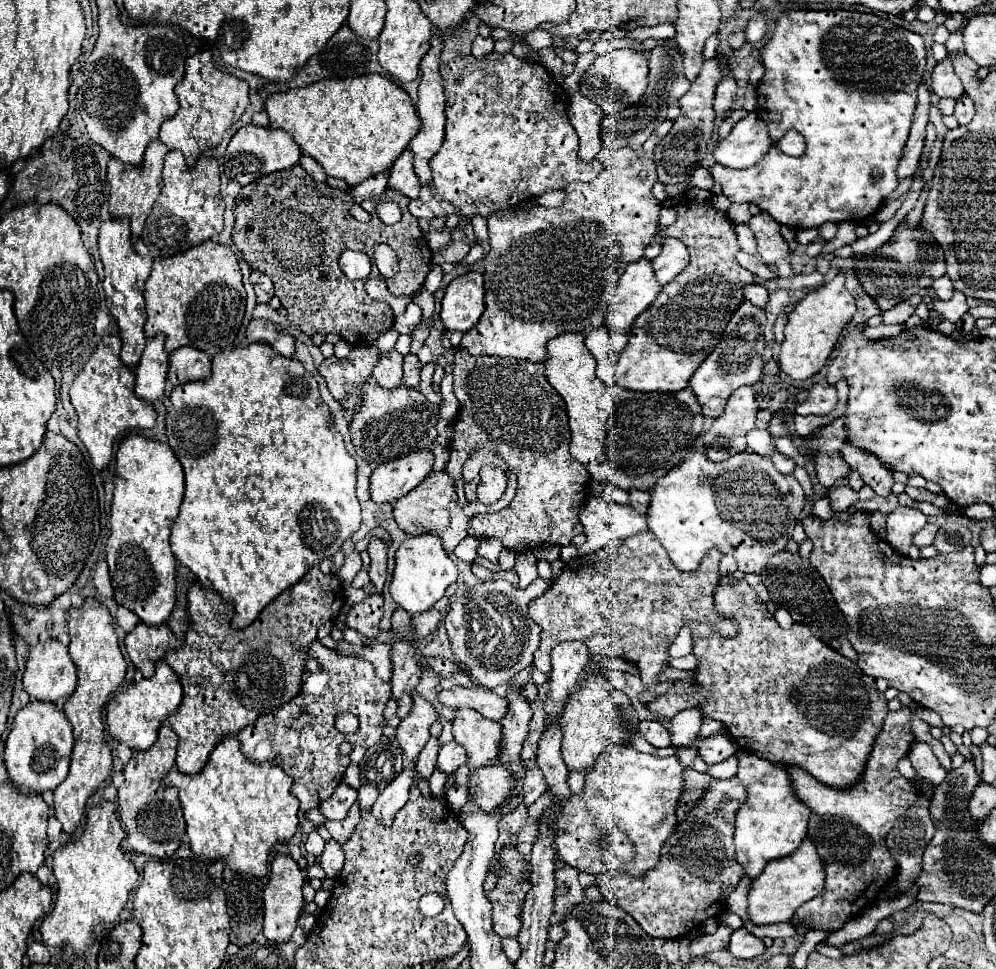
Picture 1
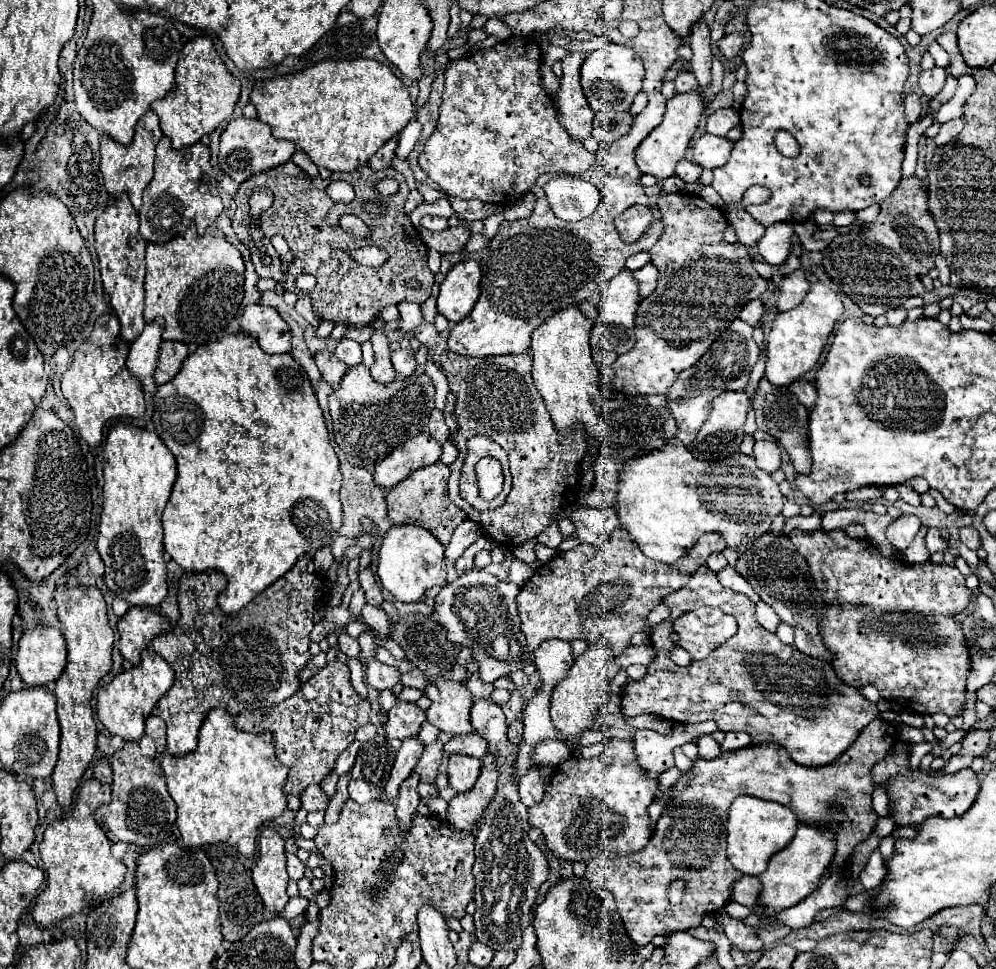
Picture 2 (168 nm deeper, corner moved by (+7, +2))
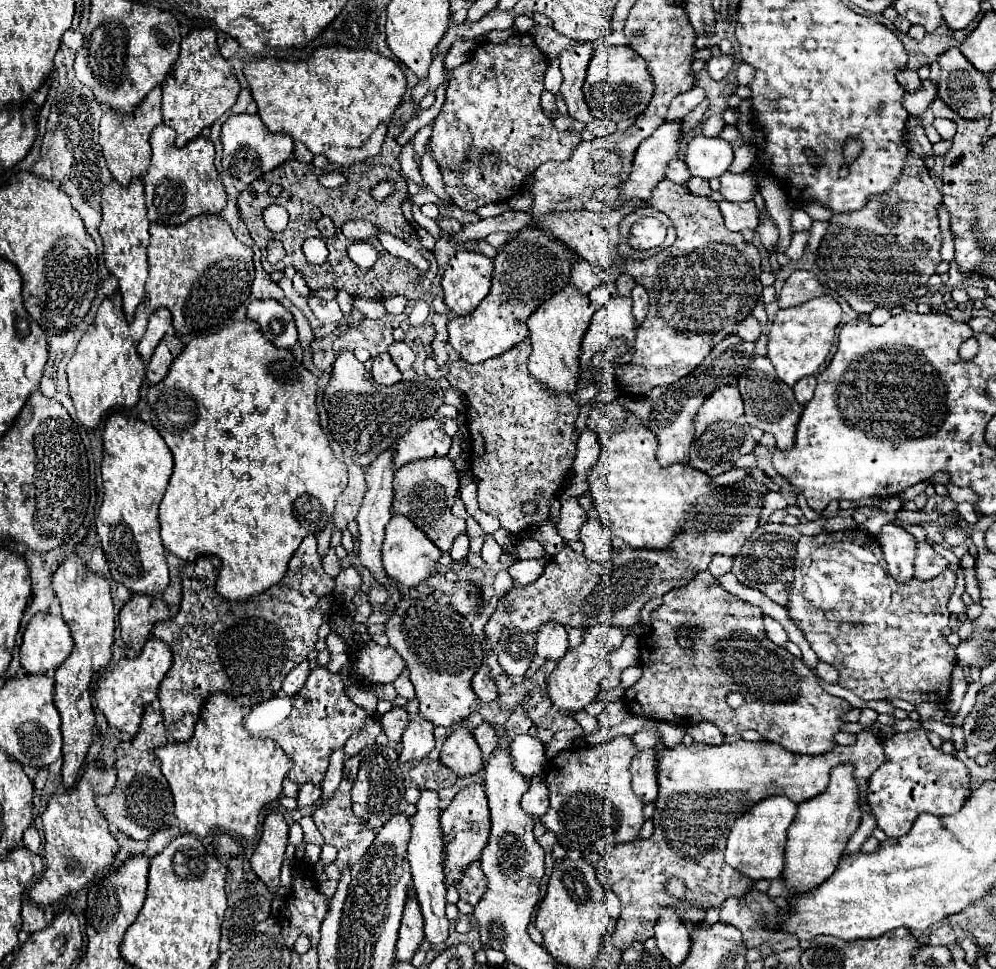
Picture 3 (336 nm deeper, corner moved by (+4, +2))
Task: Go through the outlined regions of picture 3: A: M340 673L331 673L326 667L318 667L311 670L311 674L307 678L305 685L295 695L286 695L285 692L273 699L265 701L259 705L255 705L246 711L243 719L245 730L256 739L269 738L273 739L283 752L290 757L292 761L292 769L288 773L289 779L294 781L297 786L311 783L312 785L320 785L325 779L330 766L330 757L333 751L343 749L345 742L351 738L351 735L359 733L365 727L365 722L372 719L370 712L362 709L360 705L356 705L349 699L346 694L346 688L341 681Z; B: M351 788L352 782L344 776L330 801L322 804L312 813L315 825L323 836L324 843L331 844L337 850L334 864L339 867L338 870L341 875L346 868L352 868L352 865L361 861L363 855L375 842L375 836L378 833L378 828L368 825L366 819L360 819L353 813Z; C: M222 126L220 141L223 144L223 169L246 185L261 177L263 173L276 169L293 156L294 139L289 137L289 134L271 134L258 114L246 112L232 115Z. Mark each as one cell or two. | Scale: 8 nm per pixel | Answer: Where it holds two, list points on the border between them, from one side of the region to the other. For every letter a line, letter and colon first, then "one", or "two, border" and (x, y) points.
A: one
B: one
C: one

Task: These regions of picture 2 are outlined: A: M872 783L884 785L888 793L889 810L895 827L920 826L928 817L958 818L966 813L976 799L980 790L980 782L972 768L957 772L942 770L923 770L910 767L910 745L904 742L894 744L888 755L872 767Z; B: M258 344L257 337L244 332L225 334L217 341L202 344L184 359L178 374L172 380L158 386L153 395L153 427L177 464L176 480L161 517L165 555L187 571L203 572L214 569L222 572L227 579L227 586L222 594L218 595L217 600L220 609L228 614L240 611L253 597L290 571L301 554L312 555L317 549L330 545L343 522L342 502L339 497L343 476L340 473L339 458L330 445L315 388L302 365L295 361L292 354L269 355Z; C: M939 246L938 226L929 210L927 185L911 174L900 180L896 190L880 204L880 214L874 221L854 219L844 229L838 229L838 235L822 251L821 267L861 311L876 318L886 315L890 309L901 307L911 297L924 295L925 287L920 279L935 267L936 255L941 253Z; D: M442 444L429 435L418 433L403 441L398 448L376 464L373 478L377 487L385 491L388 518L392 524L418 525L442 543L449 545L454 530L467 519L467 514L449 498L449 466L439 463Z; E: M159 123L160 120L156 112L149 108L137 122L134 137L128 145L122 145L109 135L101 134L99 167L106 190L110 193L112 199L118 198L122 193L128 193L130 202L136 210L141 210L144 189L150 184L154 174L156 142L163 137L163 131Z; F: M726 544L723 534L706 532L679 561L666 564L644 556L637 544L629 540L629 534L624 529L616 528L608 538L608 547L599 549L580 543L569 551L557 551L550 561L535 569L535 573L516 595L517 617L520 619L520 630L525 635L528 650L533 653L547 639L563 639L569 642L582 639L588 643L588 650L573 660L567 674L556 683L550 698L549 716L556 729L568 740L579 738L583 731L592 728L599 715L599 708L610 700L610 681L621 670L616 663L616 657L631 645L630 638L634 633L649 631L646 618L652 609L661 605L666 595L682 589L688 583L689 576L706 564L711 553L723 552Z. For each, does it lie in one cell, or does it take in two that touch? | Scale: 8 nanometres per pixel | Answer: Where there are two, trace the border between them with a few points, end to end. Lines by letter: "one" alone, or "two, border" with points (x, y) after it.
A: one
B: one
C: one
D: two, border (438, 462), (432, 462), (416, 468), (385, 491)
E: one
F: two, border (587, 642), (603, 636), (610, 643), (611, 649), (616, 656)

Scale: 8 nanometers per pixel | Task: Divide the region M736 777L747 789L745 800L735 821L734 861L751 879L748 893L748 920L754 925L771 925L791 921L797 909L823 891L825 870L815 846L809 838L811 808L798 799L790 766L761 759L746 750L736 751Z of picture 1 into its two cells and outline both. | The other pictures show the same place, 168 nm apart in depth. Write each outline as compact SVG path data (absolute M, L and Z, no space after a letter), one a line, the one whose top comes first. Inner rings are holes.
M740 749L734 757L738 759L736 777L747 789L747 800L736 813L734 861L743 869L744 877L753 880L763 872L767 863L787 857L800 847L807 836L811 808L798 799L790 766L771 763Z
M804 838L794 853L770 861L763 872L751 881L748 893L748 920L757 926L791 921L801 905L823 891L824 883L823 860L819 858L809 838Z

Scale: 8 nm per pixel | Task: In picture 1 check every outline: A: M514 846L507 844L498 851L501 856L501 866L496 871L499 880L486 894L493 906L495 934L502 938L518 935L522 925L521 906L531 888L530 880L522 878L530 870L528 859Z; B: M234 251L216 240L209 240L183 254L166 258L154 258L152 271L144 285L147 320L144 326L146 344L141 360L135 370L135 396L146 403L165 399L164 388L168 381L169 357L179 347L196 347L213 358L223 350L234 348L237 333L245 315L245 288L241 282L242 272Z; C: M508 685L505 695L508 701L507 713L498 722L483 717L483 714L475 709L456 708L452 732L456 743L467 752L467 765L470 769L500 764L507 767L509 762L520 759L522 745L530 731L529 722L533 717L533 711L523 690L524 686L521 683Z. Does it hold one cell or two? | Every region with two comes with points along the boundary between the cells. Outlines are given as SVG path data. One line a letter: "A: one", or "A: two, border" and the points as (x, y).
A: one
B: two, border (147, 340), (156, 335), (161, 335), (164, 339), (163, 348), (168, 353)
C: two, border (498, 721), (503, 733), (501, 743), (502, 763)

